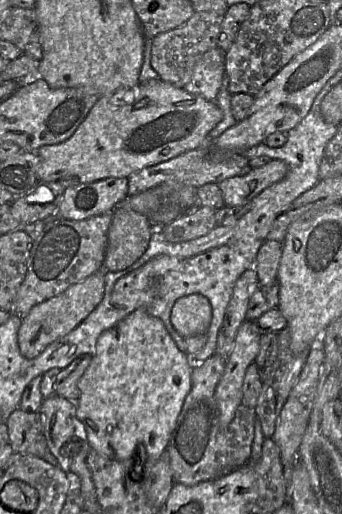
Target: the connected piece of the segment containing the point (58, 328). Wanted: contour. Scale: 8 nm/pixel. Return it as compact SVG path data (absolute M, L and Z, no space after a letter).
M105 270L93 273L86 279L71 285L63 293L35 305L22 319L18 330L18 346L26 359L36 358L57 339L73 331L101 303L105 292Z

